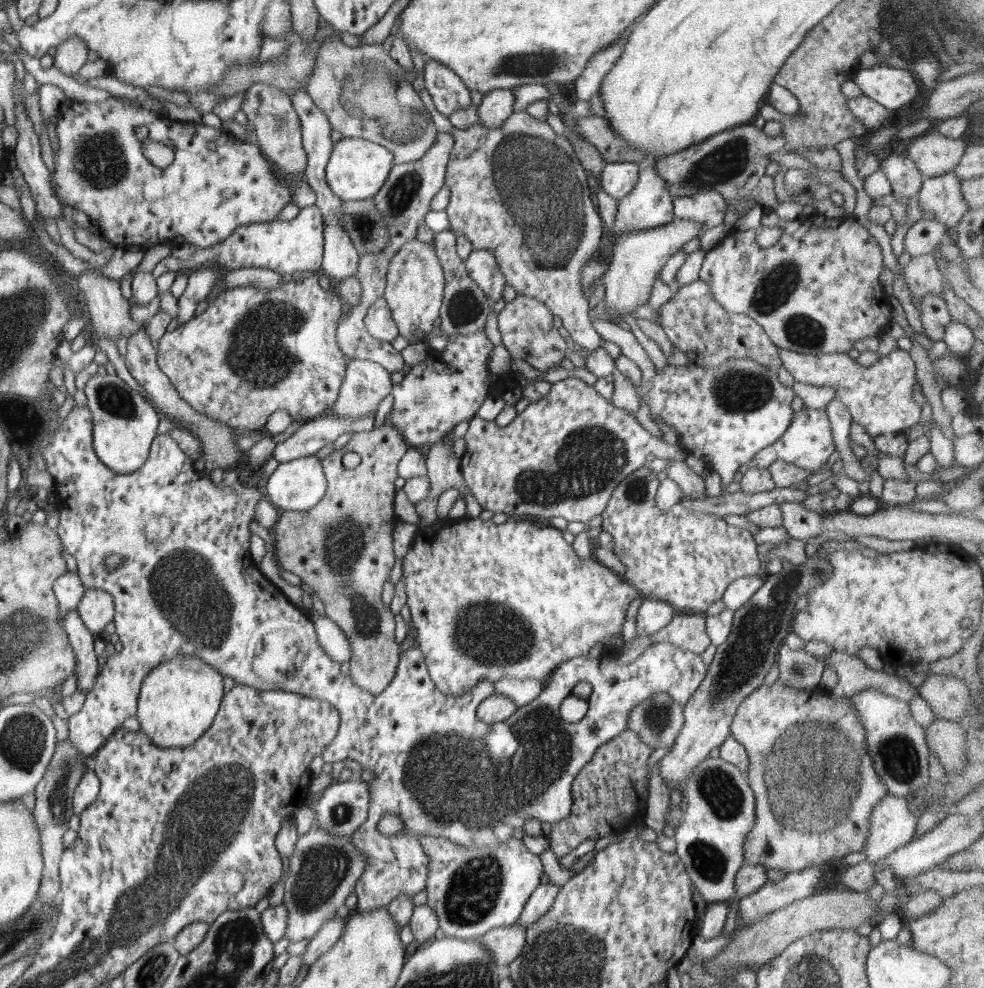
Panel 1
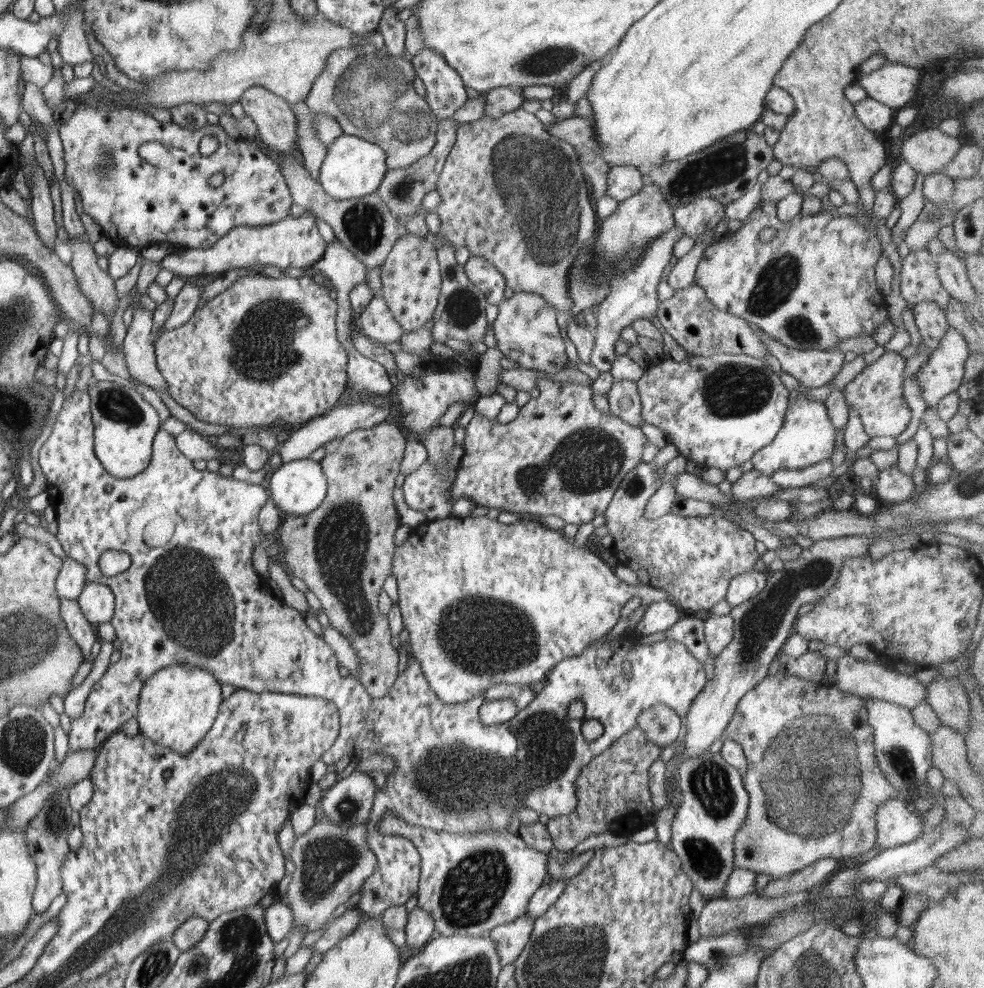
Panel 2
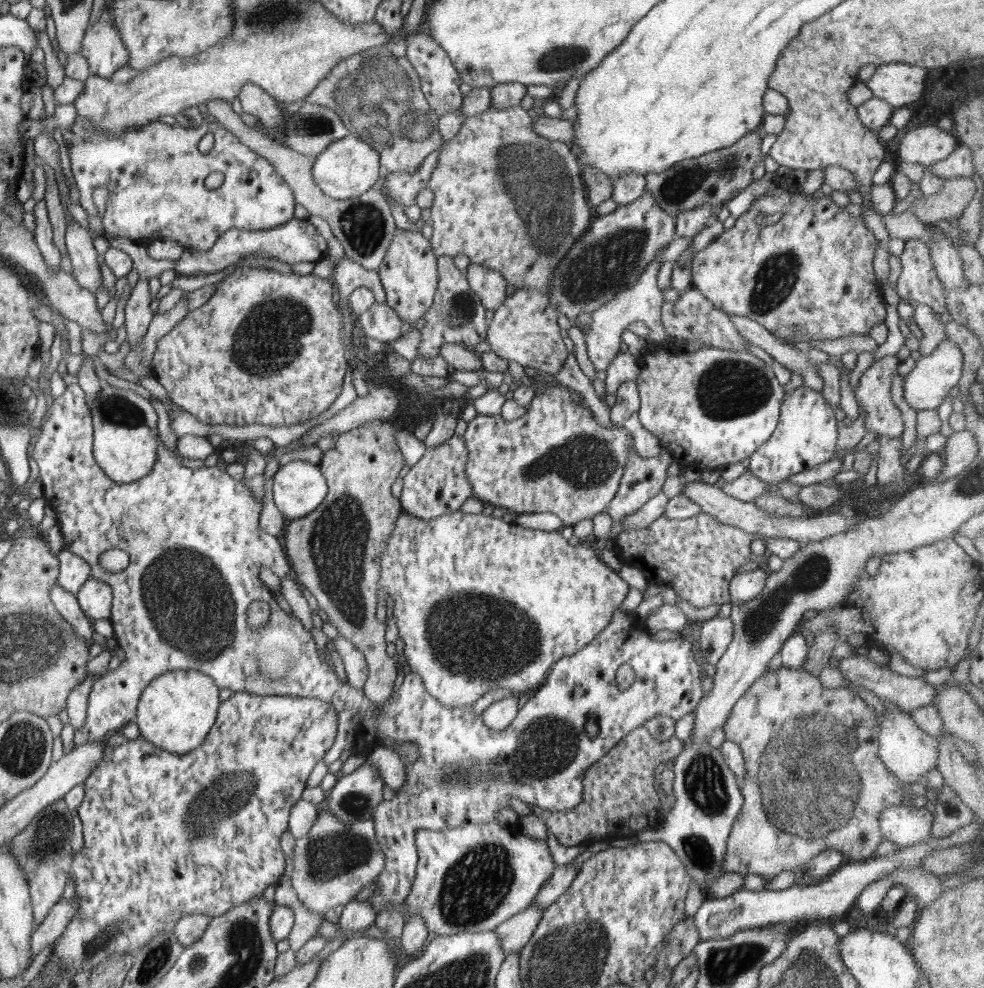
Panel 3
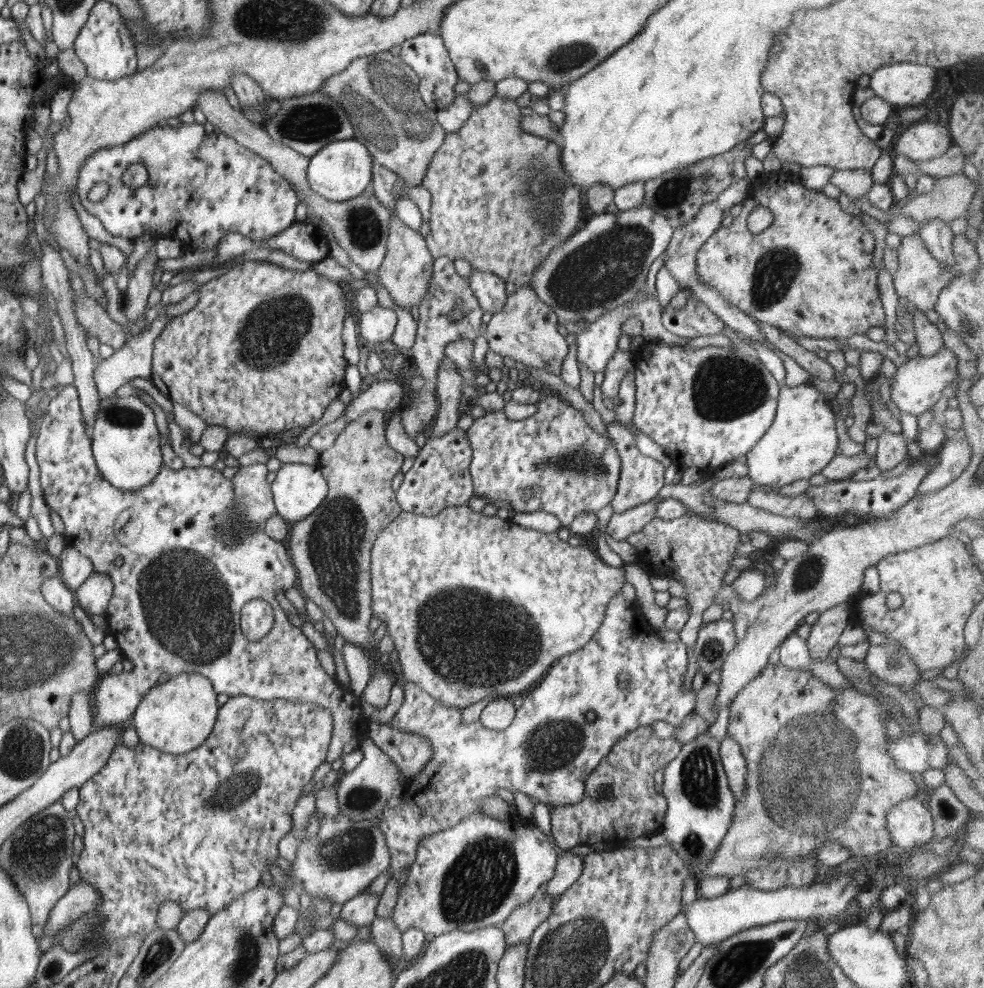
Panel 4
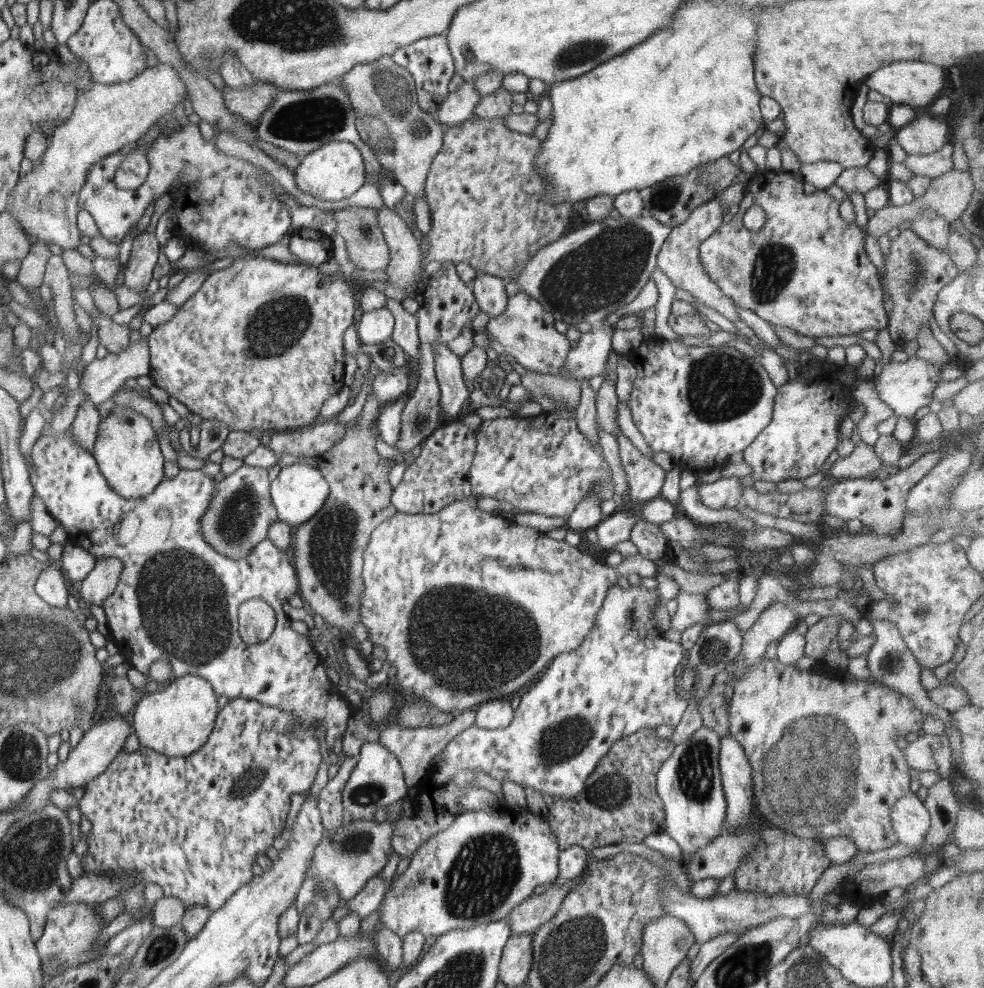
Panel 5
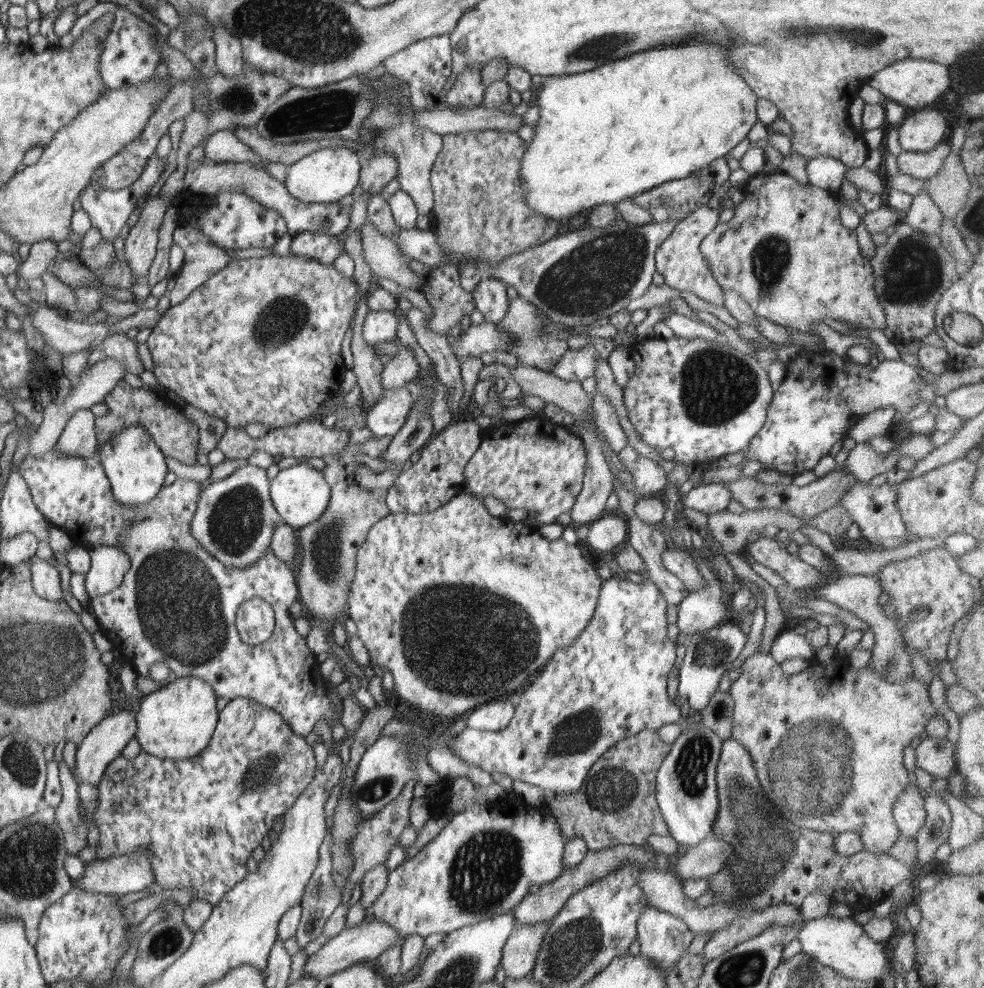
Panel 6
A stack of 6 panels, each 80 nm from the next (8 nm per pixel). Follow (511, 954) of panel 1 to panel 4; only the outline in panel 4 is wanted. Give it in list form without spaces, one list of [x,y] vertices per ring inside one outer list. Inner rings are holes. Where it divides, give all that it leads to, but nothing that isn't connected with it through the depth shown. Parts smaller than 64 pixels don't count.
[[[539,894],[513,910],[500,925],[506,934],[507,946],[528,944],[538,925],[550,916],[555,902],[556,898]]]

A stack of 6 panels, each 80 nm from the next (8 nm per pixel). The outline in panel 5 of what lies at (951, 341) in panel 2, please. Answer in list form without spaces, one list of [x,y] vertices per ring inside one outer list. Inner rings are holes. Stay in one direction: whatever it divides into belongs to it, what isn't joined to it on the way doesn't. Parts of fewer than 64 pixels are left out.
[[[915,356],[907,362],[900,363],[895,360],[890,360],[887,366],[879,365],[871,381],[875,382],[874,388],[876,388],[878,398],[882,402],[886,402],[896,416],[903,416],[910,419],[914,418],[918,410],[932,403],[932,394],[936,386],[938,386],[940,372],[942,370],[943,368],[938,368],[938,366],[934,366],[930,362],[924,362],[924,360]]]

